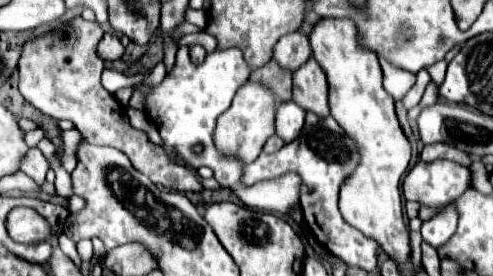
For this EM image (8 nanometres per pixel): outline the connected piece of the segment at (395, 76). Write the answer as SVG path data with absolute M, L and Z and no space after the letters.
M379 59L381 63L381 69L383 69L383 85L385 85L385 91L389 95L393 95L395 101L399 101L415 83L415 75L405 71L405 69L399 69L395 65L391 65L387 59Z

